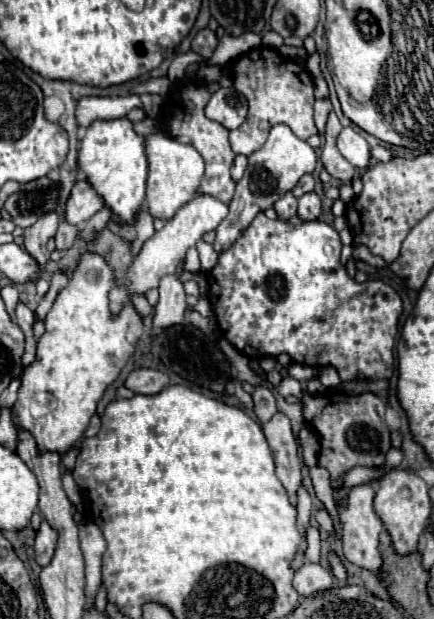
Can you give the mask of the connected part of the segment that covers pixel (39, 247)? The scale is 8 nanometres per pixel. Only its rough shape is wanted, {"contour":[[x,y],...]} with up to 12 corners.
{"contour":[[56,210],[24,230],[24,248],[44,270],[48,238],[58,230]]}

